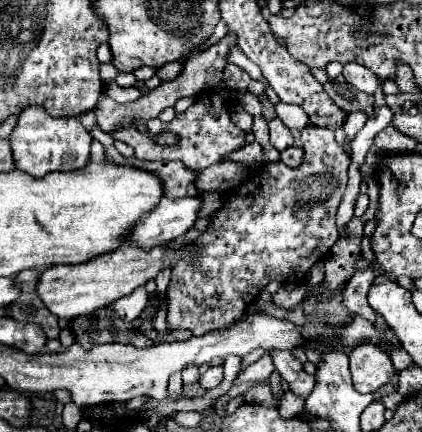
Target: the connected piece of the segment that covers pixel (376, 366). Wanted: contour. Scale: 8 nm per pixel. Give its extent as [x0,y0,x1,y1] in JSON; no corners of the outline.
[349,344,399,392]

